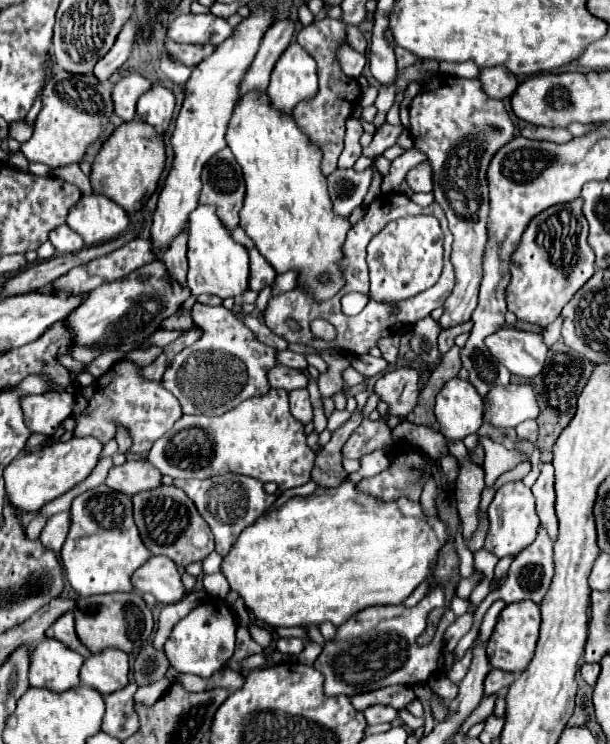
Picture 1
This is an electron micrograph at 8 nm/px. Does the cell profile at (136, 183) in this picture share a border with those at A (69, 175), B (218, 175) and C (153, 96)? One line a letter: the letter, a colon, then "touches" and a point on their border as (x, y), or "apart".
A: touches (90, 184)
B: apart
C: touches (149, 124)

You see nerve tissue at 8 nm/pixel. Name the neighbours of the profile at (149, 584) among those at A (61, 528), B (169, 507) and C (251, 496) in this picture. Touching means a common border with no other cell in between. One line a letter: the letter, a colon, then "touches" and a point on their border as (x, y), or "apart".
A: apart
B: touches (169, 558)
C: apart

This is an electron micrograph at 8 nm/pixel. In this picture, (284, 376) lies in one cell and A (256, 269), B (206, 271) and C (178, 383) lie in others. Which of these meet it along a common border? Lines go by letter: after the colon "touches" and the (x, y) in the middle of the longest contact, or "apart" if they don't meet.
A: apart
B: apart
C: touches (268, 378)

